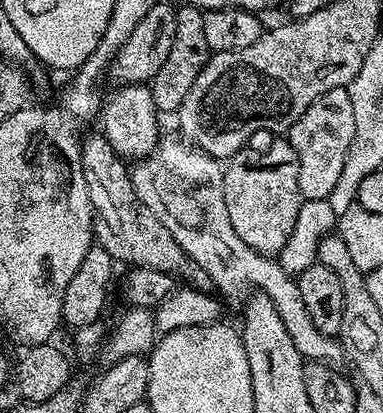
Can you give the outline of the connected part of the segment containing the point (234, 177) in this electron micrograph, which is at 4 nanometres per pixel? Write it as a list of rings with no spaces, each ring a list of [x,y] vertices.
[[[287,141],[273,143],[262,151],[242,149],[224,164],[223,193],[227,197],[227,213],[235,233],[261,255],[277,257],[287,244],[295,227],[302,202],[299,193],[299,161],[295,149]]]

